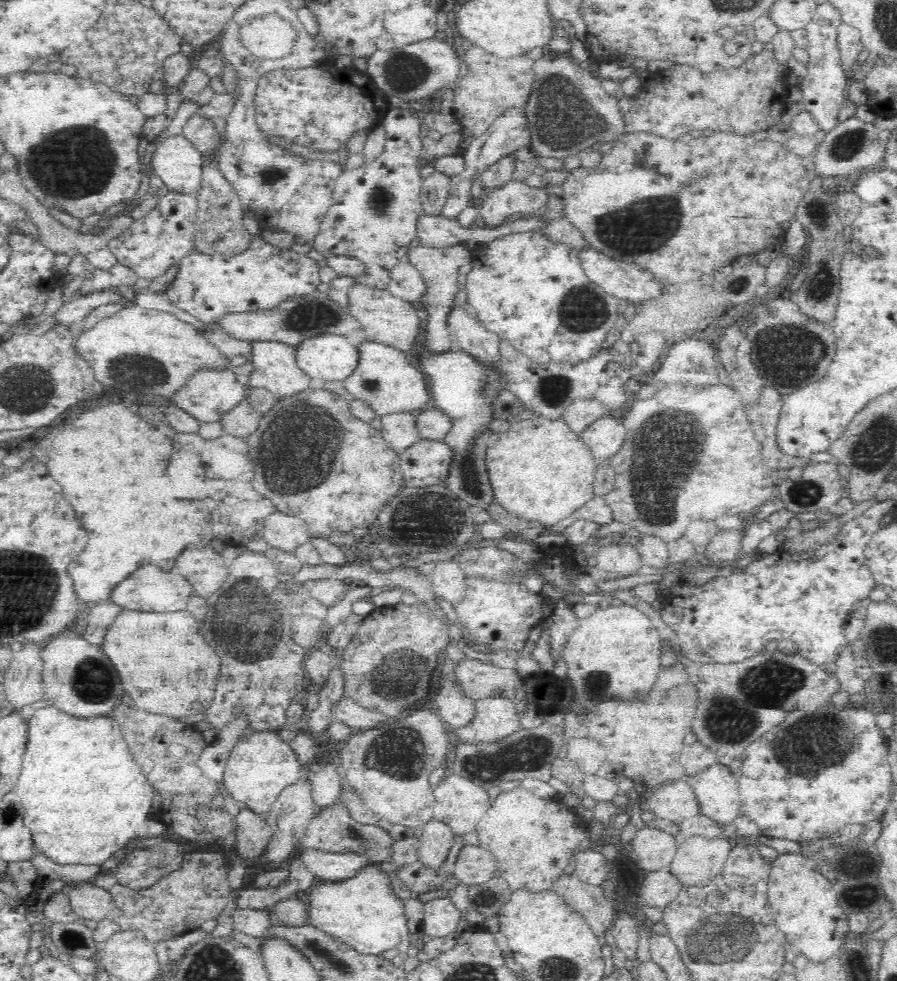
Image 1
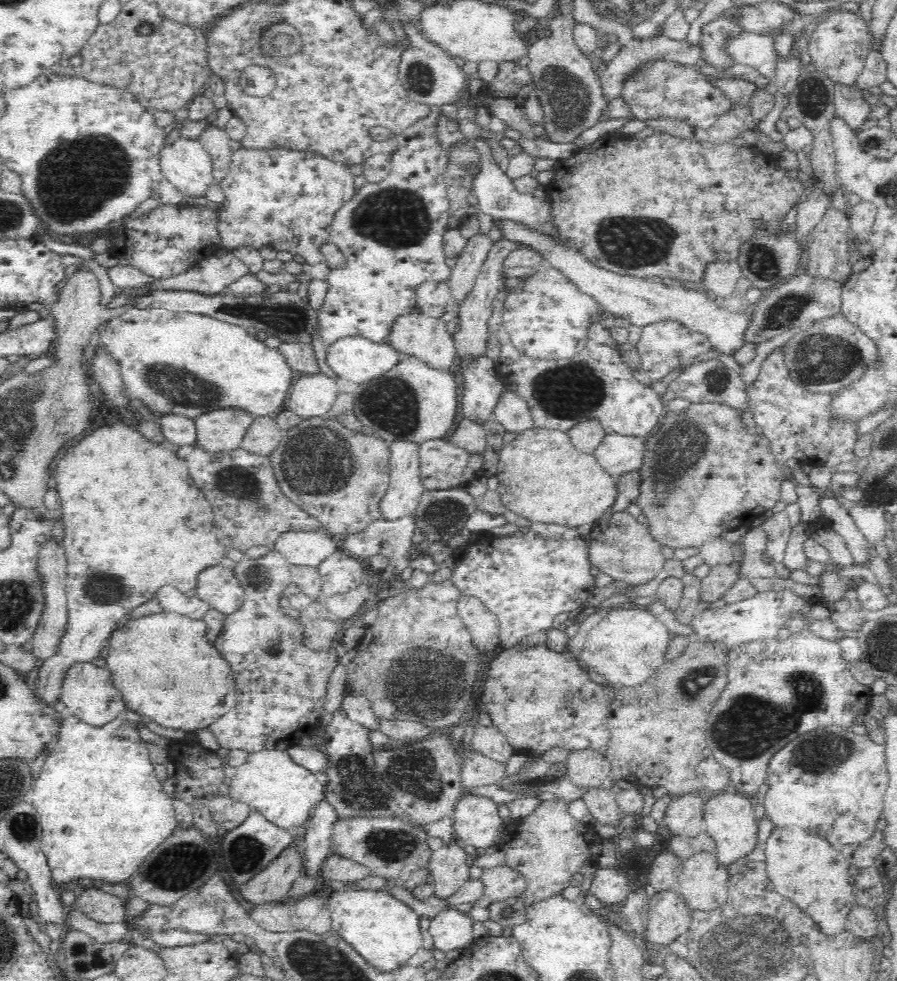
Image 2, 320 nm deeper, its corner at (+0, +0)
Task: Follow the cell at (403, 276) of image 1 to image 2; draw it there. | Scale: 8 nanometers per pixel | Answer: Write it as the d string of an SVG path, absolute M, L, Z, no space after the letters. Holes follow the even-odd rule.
M426 281L415 290L416 308L427 316L441 318L453 298L451 288L444 281Z

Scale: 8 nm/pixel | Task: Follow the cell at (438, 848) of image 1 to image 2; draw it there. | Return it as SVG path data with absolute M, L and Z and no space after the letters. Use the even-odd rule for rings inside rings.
M456 841L431 850L428 871L434 880L434 895L444 898L469 879L470 855Z

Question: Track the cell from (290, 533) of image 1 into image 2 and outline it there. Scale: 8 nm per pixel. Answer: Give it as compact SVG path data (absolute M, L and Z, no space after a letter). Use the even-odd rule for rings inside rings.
M287 530L281 532L274 541L274 548L290 562L297 564L301 569L317 567L321 560L330 556L334 551L340 550L339 540L327 534L324 530Z

